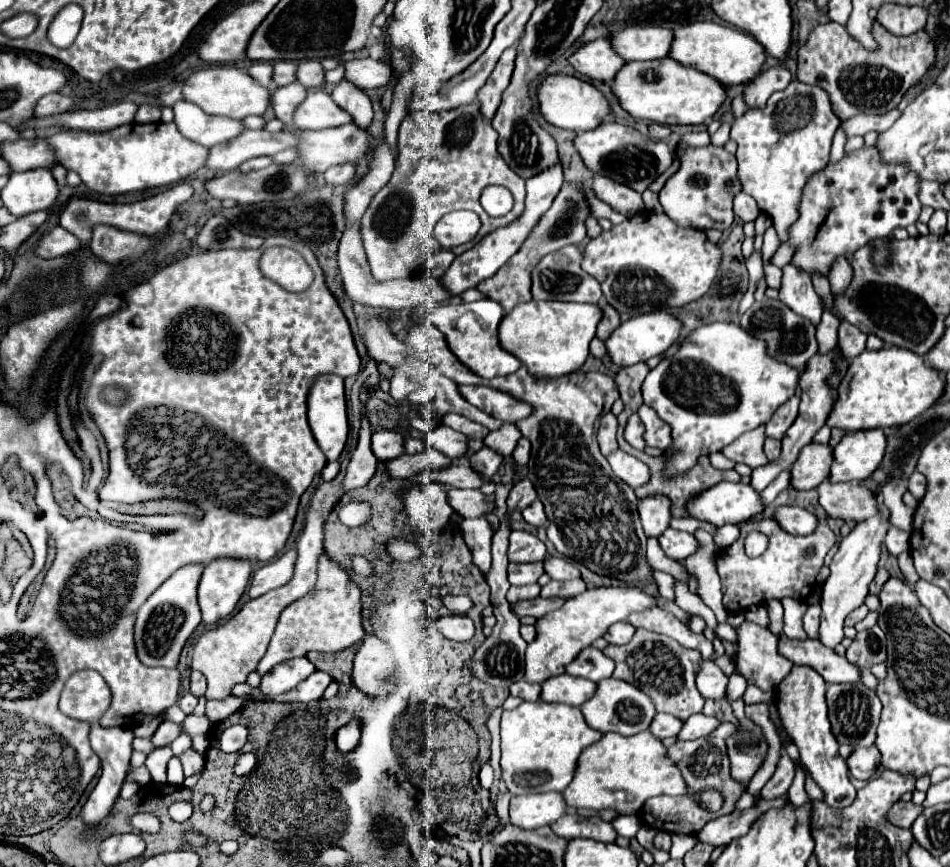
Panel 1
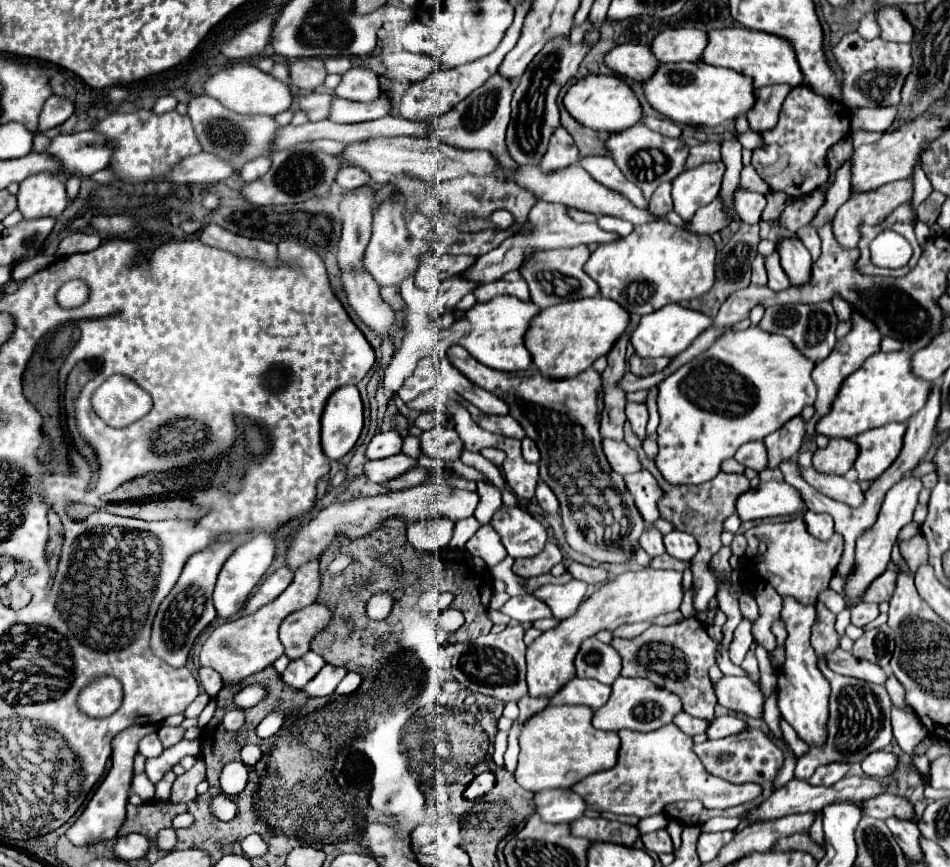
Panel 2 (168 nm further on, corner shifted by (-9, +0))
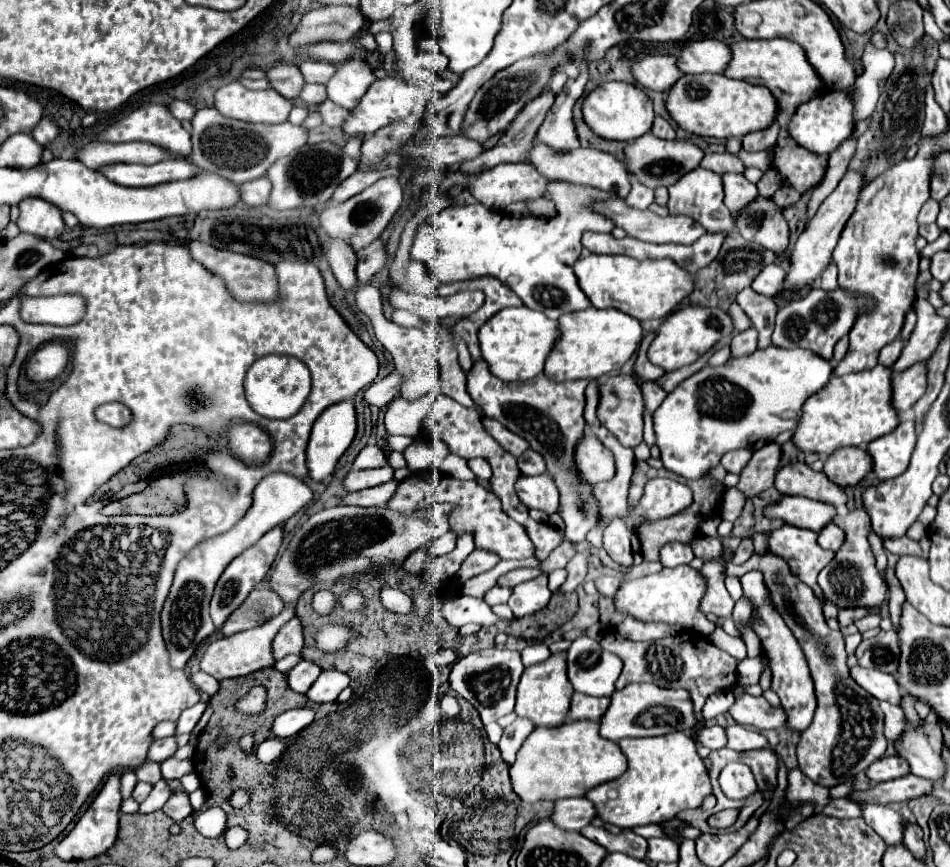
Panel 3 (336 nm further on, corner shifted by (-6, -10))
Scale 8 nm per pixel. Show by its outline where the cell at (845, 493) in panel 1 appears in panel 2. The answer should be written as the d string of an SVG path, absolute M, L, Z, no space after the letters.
M813 467L801 469L801 473L807 479L807 483L811 487L815 487L819 493L823 493L835 501L841 501L849 507L863 505L863 489L859 487L857 481L849 481L847 477L839 477L839 475L823 475L823 473L815 471Z

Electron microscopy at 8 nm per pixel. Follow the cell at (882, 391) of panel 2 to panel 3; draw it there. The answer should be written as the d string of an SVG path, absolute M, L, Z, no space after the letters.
M876 365L874 369L832 377L830 383L816 395L806 399L800 423L792 433L792 443L802 453L832 455L840 447L866 447L870 441L890 433L900 423L890 403L892 395L892 369Z

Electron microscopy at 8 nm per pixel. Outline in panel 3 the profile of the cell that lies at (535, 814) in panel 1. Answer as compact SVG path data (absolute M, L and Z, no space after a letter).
M570 797L570 799L556 801L552 821L560 829L580 831L582 827L590 825L594 817L596 817L596 807L594 807L594 803L590 799L586 799L586 797Z

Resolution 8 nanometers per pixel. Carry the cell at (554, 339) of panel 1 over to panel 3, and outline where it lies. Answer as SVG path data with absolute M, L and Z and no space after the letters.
M588 307L576 313L566 313L560 317L560 331L562 337L544 365L544 375L554 381L598 379L612 371L620 371L642 341L640 321L618 309Z

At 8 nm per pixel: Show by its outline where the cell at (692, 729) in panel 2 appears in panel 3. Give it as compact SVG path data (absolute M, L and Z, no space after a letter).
M712 725L712 727L704 727L700 733L698 733L698 741L708 747L708 749L722 749L726 747L726 729L720 727L720 725Z

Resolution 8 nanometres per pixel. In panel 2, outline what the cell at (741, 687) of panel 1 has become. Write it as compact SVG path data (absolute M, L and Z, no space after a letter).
M741 619L741 623L737 625L737 629L733 631L733 639L731 639L731 645L729 645L729 657L735 665L741 665L749 647L753 643L753 637L751 637L751 623L749 619Z

